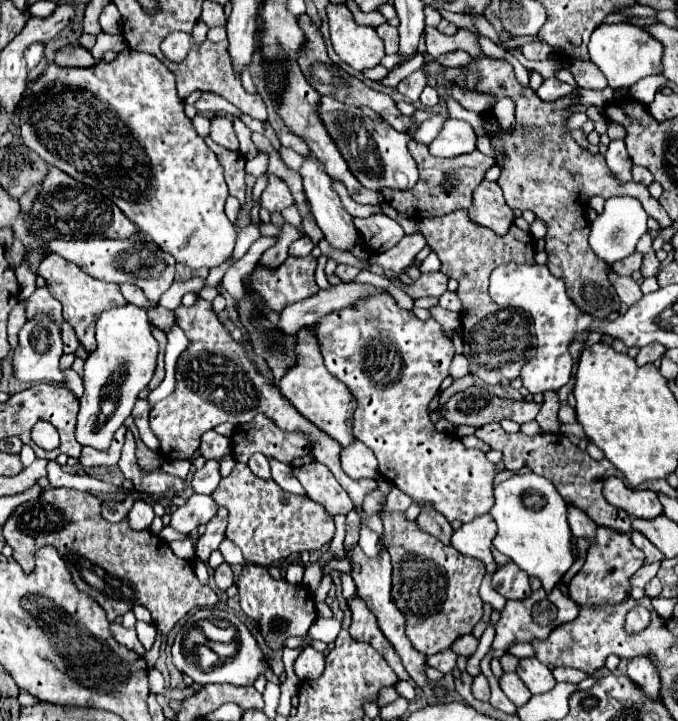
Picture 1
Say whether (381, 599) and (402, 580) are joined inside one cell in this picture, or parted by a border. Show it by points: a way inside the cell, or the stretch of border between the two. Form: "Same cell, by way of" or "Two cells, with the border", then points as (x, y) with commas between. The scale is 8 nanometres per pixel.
Two cells, with the border (386, 550), (390, 555), (393, 566), (392, 596), (397, 607), (406, 615), (407, 637), (415, 646), (415, 649), (422, 651), (428, 656)

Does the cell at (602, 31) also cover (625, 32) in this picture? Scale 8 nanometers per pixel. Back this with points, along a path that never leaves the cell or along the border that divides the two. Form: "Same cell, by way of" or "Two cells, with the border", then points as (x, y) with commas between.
Same cell, by way of (613, 31)

